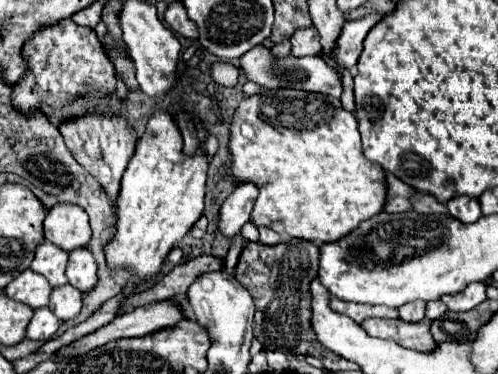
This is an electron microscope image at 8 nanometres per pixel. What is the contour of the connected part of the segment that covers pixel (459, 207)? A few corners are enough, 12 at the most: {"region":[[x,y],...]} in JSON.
{"region":[[454,196],[448,210],[462,222],[482,216],[478,200]]}

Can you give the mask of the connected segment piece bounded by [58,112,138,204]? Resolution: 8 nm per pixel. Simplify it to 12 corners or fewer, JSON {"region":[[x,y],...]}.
{"region":[[86,112],[58,130],[114,204],[138,140],[120,114]]}

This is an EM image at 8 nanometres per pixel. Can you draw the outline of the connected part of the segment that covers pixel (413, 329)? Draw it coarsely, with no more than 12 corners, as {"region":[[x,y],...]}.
{"region":[[366,318],[362,328],[404,348],[434,348],[430,324]]}

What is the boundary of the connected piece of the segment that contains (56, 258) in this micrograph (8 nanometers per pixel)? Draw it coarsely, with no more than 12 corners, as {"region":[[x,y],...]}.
{"region":[[52,242],[36,248],[30,268],[50,286],[66,280],[66,254]]}

